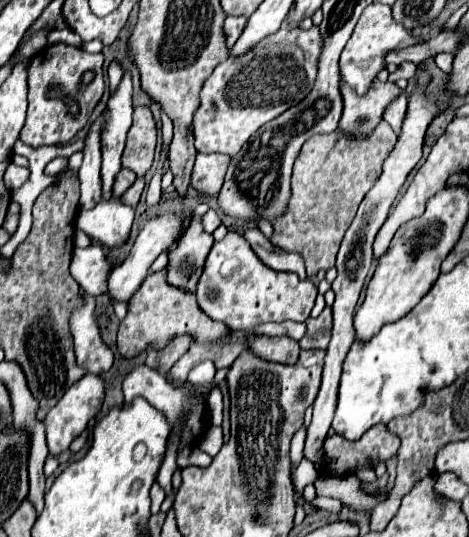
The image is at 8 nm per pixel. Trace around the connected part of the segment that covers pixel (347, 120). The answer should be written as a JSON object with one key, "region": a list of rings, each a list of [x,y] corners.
{"region":[[[373,79],[369,91],[365,95],[357,95],[349,85],[341,85],[343,95],[343,117],[341,117],[341,131],[367,135],[371,129],[383,119],[383,107],[387,107],[401,89],[395,83],[383,83]]]}

